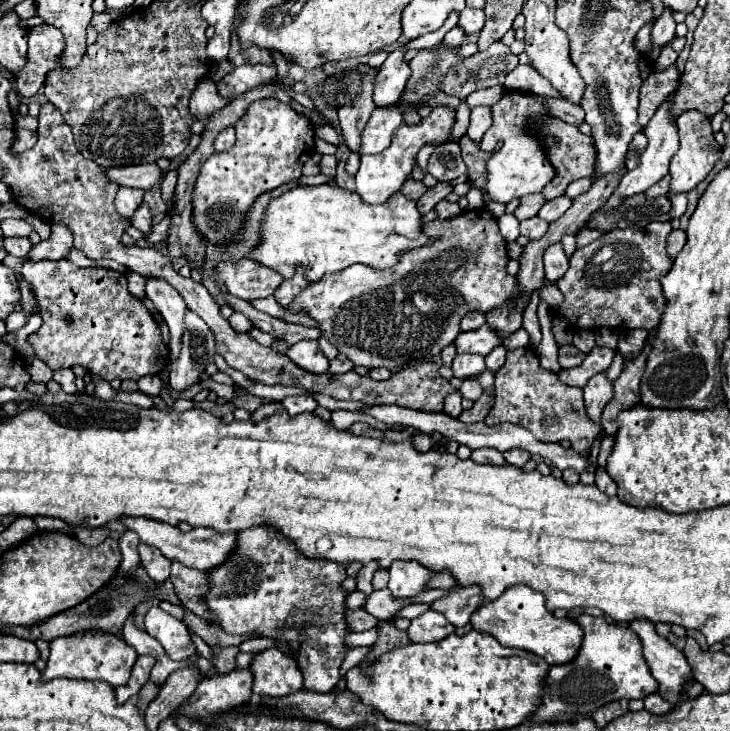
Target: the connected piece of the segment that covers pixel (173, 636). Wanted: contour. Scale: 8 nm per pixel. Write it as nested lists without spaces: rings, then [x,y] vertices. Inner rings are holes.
[[[152,605],[144,617],[144,625],[146,631],[160,641],[168,657],[172,657],[174,661],[184,661],[186,657],[194,655],[196,647],[190,639],[190,631],[184,621],[178,621],[170,613]]]

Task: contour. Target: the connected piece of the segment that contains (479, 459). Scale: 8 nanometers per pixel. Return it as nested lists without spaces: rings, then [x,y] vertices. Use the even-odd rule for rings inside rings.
[[[478,449],[478,451],[472,451],[472,461],[476,463],[488,463],[488,465],[504,465],[504,457],[500,451],[496,449]]]

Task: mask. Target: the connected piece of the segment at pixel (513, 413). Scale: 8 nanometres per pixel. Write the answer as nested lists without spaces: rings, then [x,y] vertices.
[[[530,347],[508,351],[506,363],[496,373],[494,389],[496,389],[496,399],[486,417],[486,425],[510,421],[526,427],[538,441],[544,443],[558,443],[562,439],[568,439],[578,453],[590,451],[594,447],[600,427],[588,417],[584,409],[582,389],[564,385],[556,377],[556,373],[546,371],[538,363],[538,357]]]

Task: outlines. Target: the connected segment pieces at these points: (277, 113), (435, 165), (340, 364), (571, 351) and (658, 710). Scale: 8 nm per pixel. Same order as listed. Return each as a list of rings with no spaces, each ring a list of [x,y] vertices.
[[[272,97],[250,103],[246,113],[234,123],[234,129],[234,147],[224,153],[212,153],[204,161],[192,195],[194,225],[216,245],[232,241],[242,225],[242,213],[260,193],[298,179],[302,175],[304,161],[314,149],[314,125],[310,119]]]
[[[446,141],[434,149],[428,161],[428,173],[434,175],[438,181],[452,181],[468,173],[456,141]]]
[[[336,357],[330,361],[330,371],[332,373],[346,373],[346,371],[352,371],[354,369],[354,363],[344,359],[344,357]]]
[[[560,345],[560,351],[558,351],[558,363],[560,367],[564,369],[570,369],[570,367],[576,367],[580,365],[580,361],[584,361],[584,353],[578,351],[574,345]]]
[[[652,693],[644,699],[644,707],[650,711],[650,713],[656,713],[656,715],[662,715],[662,713],[670,713],[674,709],[674,705],[666,705],[666,701],[658,695],[658,693]]]

